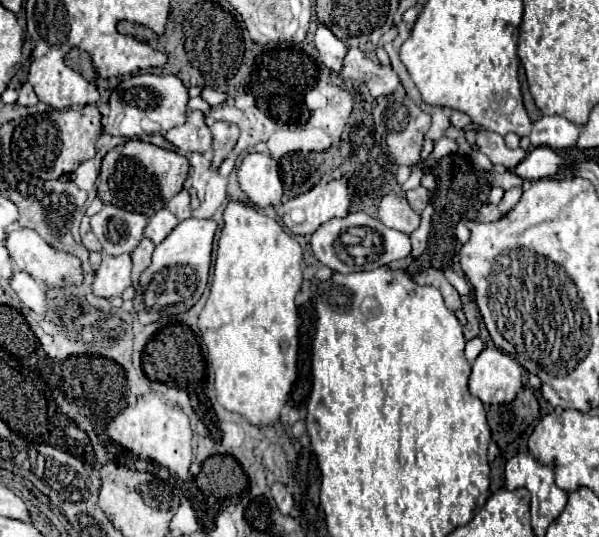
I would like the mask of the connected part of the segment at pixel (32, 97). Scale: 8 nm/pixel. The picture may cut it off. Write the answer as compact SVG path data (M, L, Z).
M28 81L20 87L16 103L18 105L36 105L38 103L38 97L36 97L36 93L34 93L34 89L32 89L32 85Z

